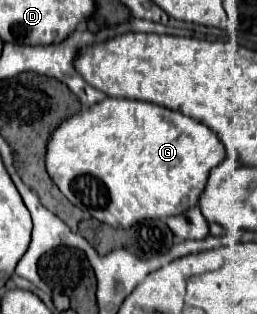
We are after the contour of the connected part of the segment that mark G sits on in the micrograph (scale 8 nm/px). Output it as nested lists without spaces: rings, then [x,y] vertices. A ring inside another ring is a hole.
[[[104,98],[102,102],[96,102],[94,106],[84,108],[78,114],[66,118],[66,122],[58,124],[58,128],[50,134],[50,140],[48,140],[48,146],[46,146],[46,170],[48,170],[48,176],[52,178],[52,182],[58,186],[58,190],[74,206],[78,206],[80,210],[86,210],[92,218],[96,218],[96,220],[100,220],[104,224],[110,224],[112,228],[130,228],[138,220],[146,220],[146,218],[176,216],[176,214],[182,214],[184,210],[196,206],[198,204],[198,196],[204,192],[204,186],[206,186],[210,170],[216,164],[220,164],[224,158],[226,158],[226,148],[222,146],[218,136],[214,136],[212,130],[206,124],[202,124],[202,122],[190,118],[190,116],[184,116],[182,112],[176,112],[176,110],[170,110],[170,108],[162,108],[158,104],[140,102],[140,100],[126,100],[126,98],[124,100],[122,98]]]

